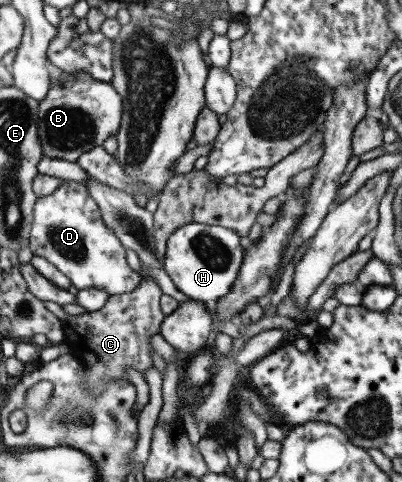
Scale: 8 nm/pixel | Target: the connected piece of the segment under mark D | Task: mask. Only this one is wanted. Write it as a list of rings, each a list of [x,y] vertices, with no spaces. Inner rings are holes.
[[[68,179],[61,180],[53,192],[36,199],[32,212],[33,223],[29,228],[28,239],[28,247],[32,255],[49,261],[53,267],[65,274],[73,287],[78,290],[95,287],[110,296],[129,293],[142,280],[140,274],[127,266],[123,245],[113,235],[113,231],[109,227],[105,227],[101,221],[97,205],[94,199],[91,199],[89,191],[85,189],[83,183]]]

